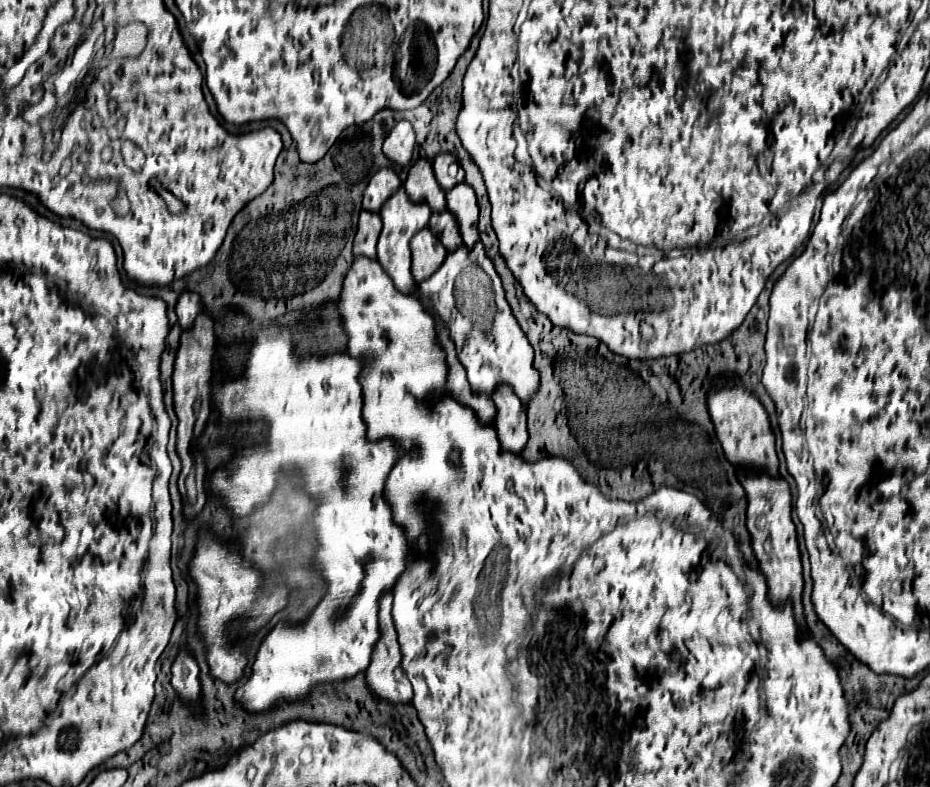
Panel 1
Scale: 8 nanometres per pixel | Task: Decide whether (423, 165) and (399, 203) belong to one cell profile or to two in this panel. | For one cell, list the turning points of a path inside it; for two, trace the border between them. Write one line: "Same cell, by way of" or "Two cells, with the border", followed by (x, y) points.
Two cells, with the border (403, 186), (405, 188), (405, 191), (408, 193), (409, 199), (411, 201), (425, 202), (432, 209), (432, 212)

